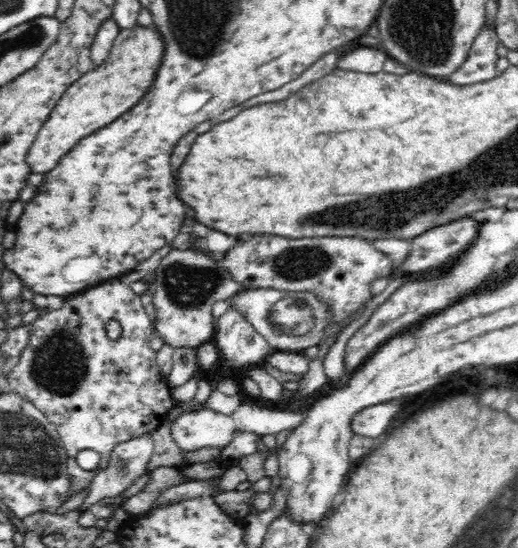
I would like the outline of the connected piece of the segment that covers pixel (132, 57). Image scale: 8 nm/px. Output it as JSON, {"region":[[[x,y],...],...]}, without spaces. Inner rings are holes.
{"region":[[[136,24],[121,30],[114,39],[109,59],[74,81],[58,99],[49,119],[42,123],[26,155],[26,164],[32,173],[52,171],[82,138],[130,111],[152,87],[164,55],[164,38],[154,26]]]}

